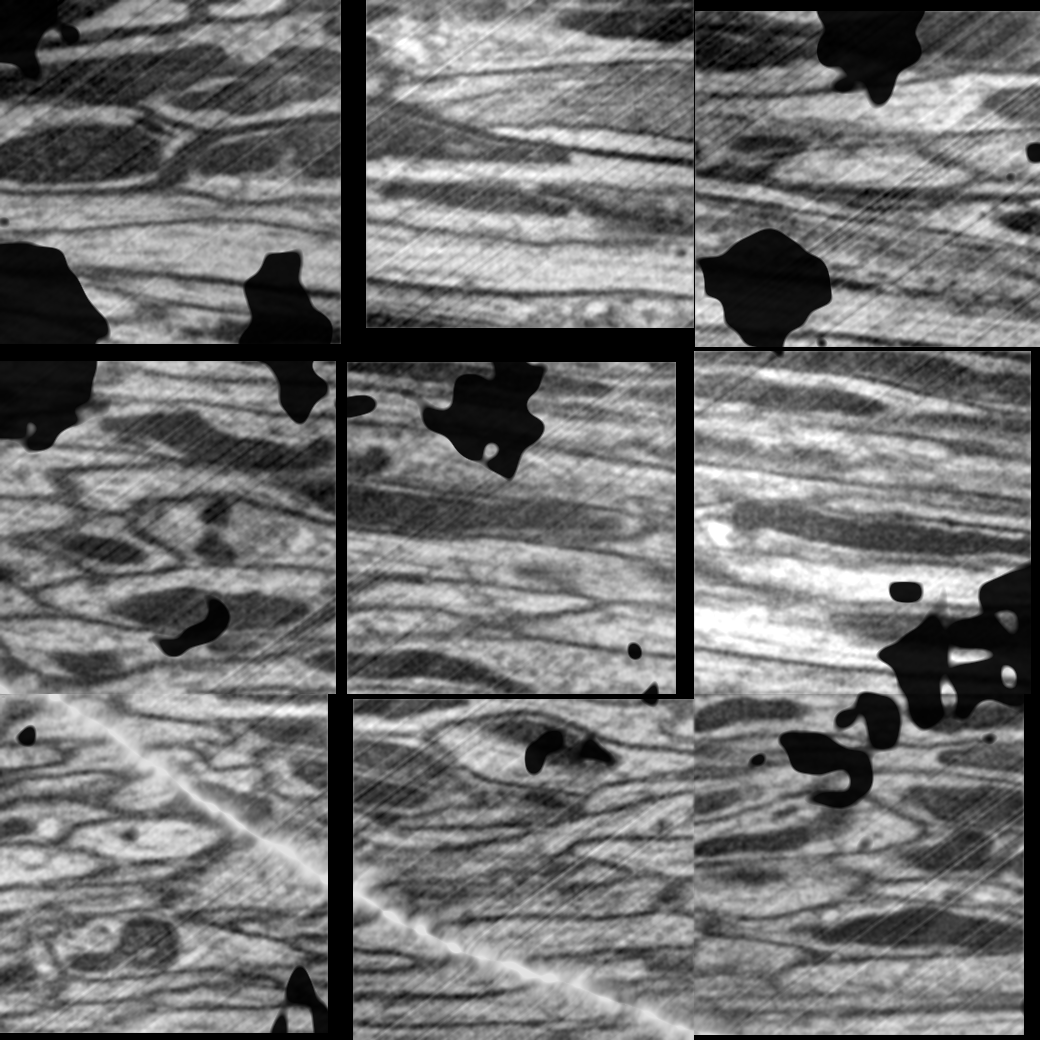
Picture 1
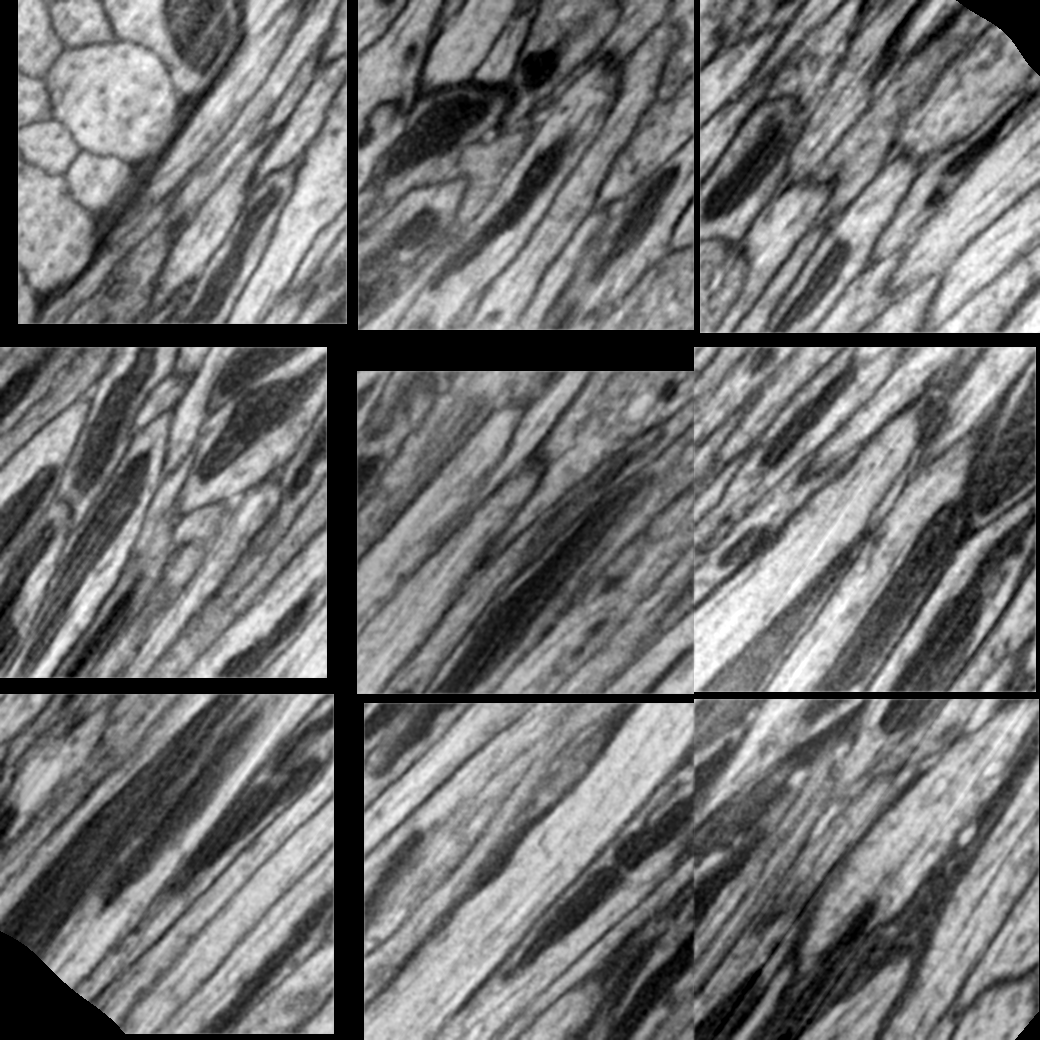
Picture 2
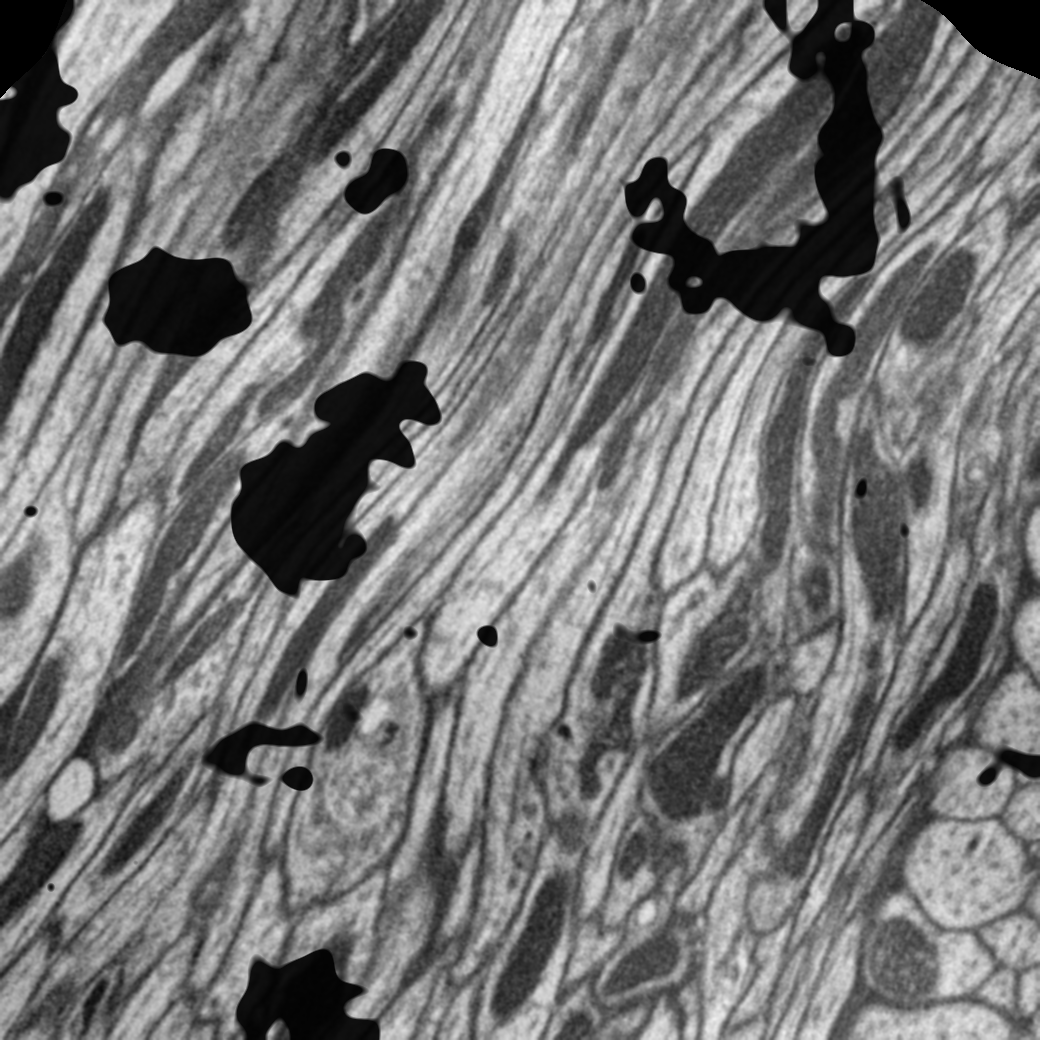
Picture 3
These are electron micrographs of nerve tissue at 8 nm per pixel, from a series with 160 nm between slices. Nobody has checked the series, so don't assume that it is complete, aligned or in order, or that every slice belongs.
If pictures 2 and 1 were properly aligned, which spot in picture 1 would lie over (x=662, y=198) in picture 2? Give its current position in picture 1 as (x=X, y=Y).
(x=113, y=601)

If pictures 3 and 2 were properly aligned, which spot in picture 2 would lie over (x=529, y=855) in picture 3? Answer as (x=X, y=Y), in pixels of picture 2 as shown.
(x=548, y=221)

